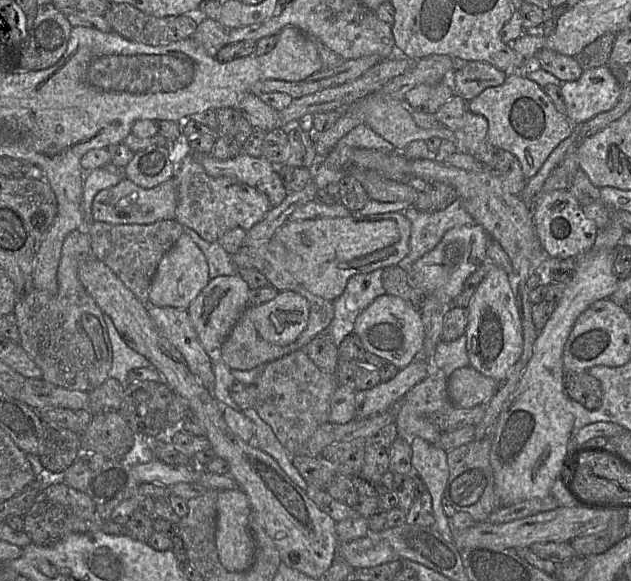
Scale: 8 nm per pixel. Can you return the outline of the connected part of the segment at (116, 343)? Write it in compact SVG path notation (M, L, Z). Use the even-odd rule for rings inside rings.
M103 314L107 326L108 336L112 345L113 360L109 371L109 378L118 380L125 387L130 383L128 373L135 368L149 368L154 366L141 354L131 349L119 335L112 319Z

